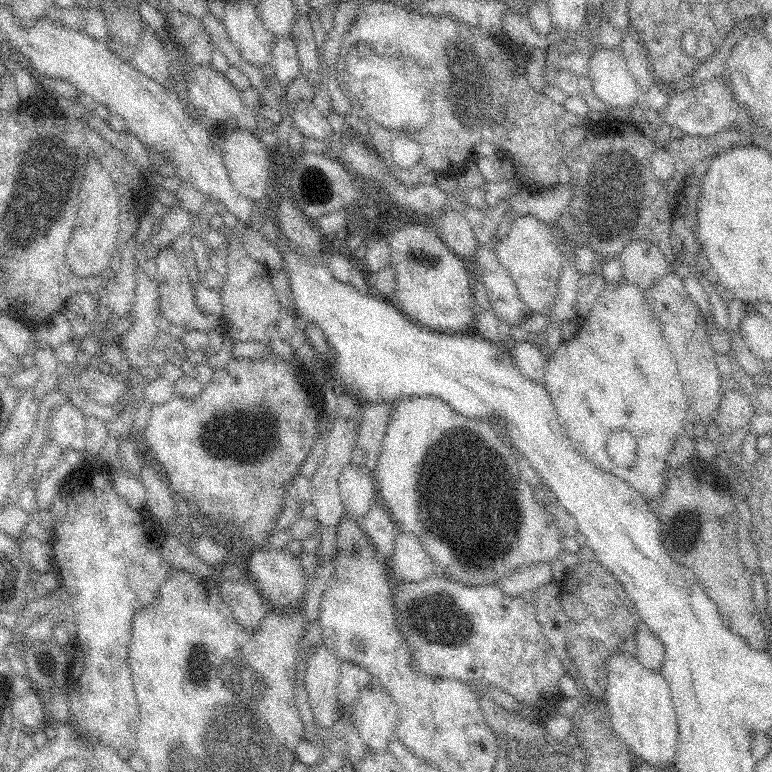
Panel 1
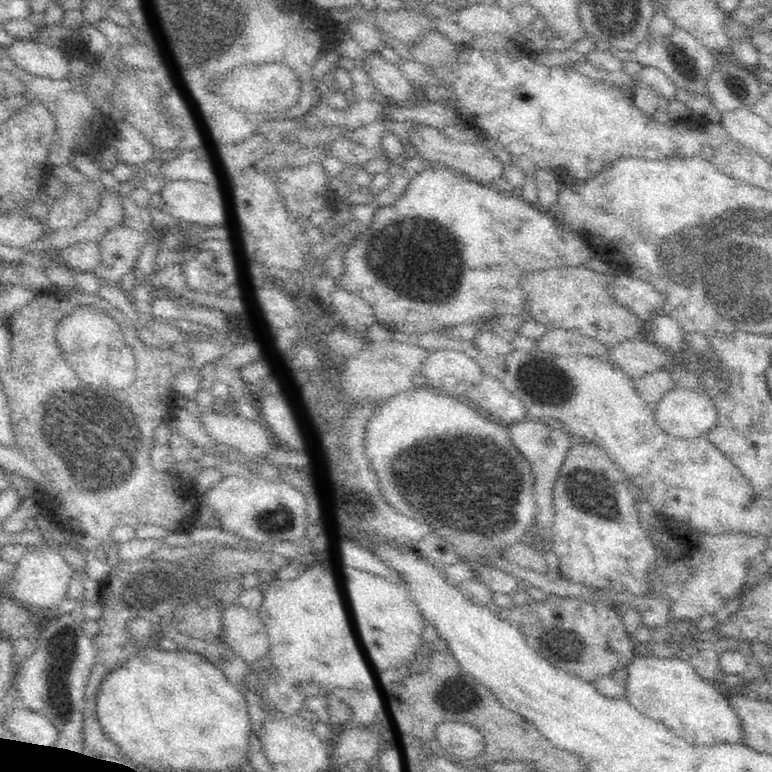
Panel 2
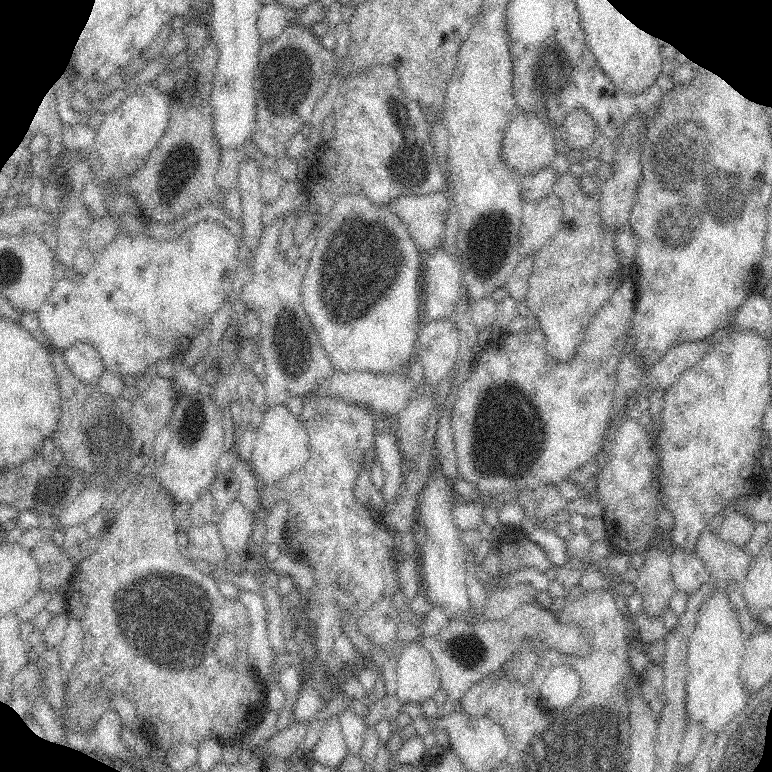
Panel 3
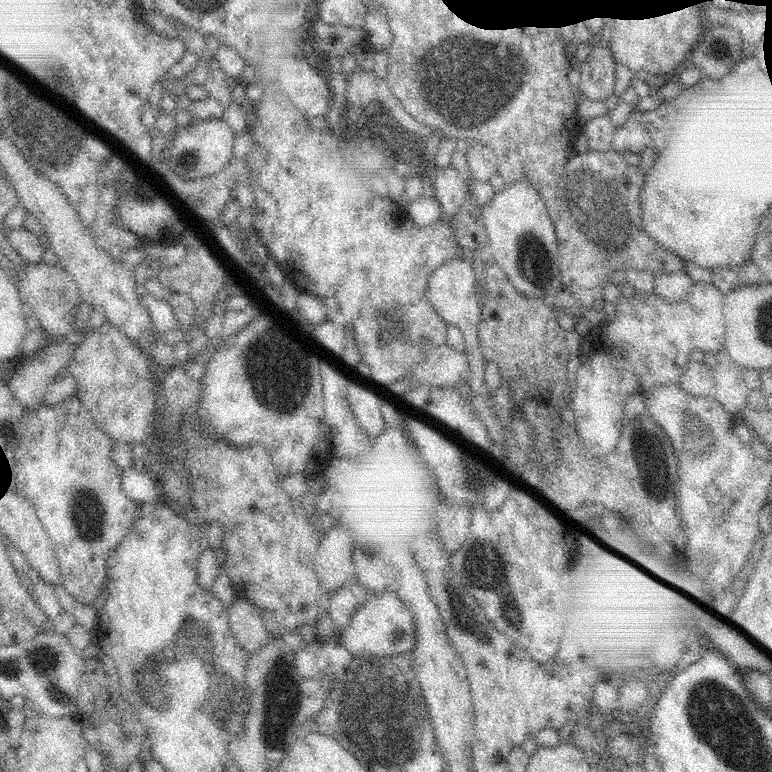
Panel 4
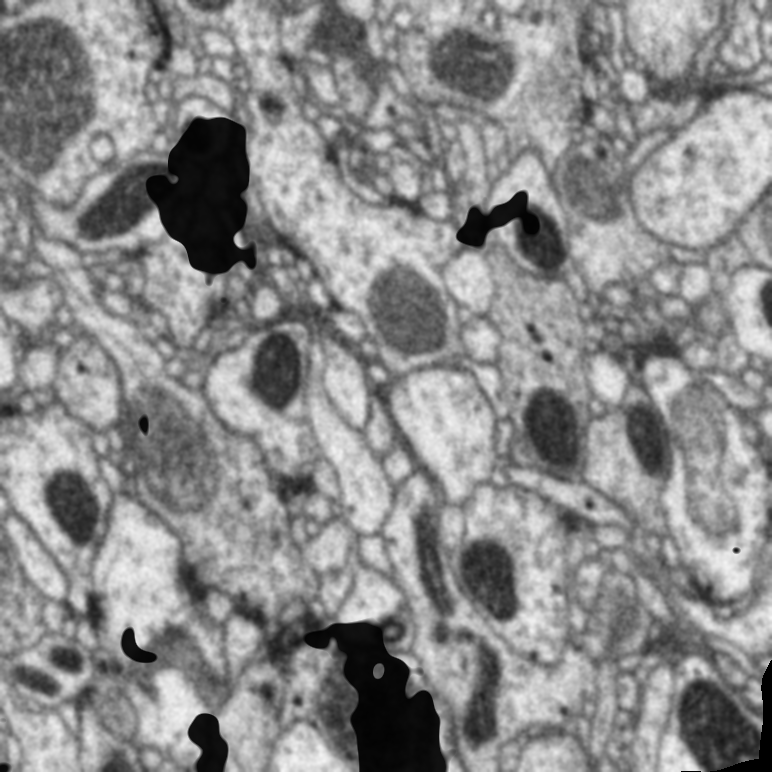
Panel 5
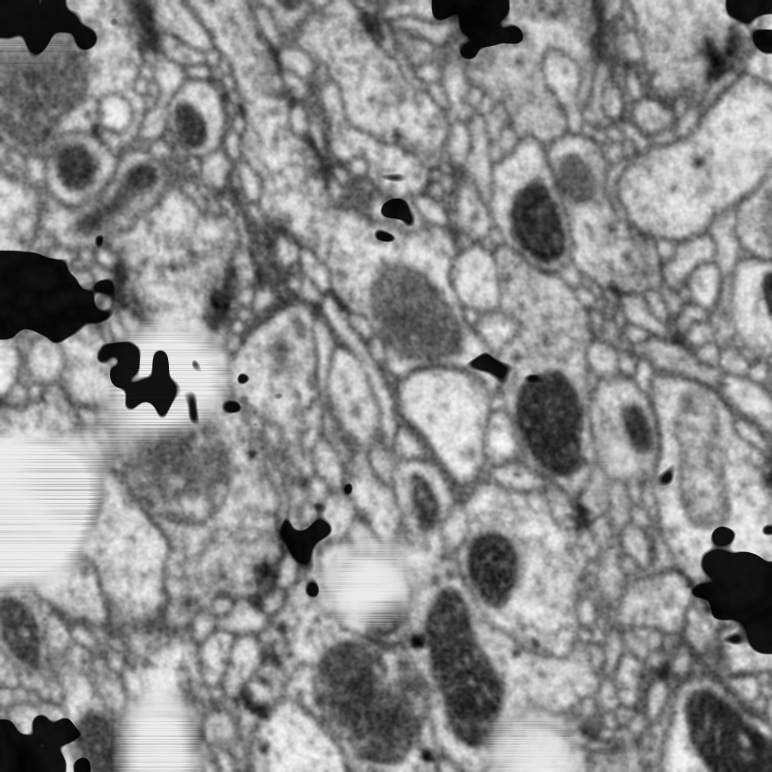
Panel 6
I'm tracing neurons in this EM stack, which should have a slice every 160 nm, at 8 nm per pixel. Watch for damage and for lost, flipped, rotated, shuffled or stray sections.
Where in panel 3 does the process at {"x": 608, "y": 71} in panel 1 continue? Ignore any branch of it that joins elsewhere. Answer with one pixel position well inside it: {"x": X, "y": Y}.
{"x": 7, "y": 577}

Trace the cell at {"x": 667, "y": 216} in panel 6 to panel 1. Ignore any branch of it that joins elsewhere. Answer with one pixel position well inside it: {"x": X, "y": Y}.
{"x": 756, "y": 215}

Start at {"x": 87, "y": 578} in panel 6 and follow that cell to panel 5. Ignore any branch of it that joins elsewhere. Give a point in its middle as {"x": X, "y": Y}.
{"x": 39, "y": 568}

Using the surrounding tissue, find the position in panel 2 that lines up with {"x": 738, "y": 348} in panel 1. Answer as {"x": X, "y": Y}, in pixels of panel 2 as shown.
{"x": 312, "y": 727}

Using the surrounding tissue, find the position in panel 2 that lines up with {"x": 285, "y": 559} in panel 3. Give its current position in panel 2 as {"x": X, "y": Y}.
{"x": 209, "y": 365}

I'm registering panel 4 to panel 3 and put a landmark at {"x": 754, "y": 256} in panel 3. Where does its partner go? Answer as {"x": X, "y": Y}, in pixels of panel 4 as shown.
{"x": 120, "y": 662}

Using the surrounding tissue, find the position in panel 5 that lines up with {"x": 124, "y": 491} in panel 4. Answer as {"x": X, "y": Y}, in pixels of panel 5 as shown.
{"x": 118, "y": 499}

